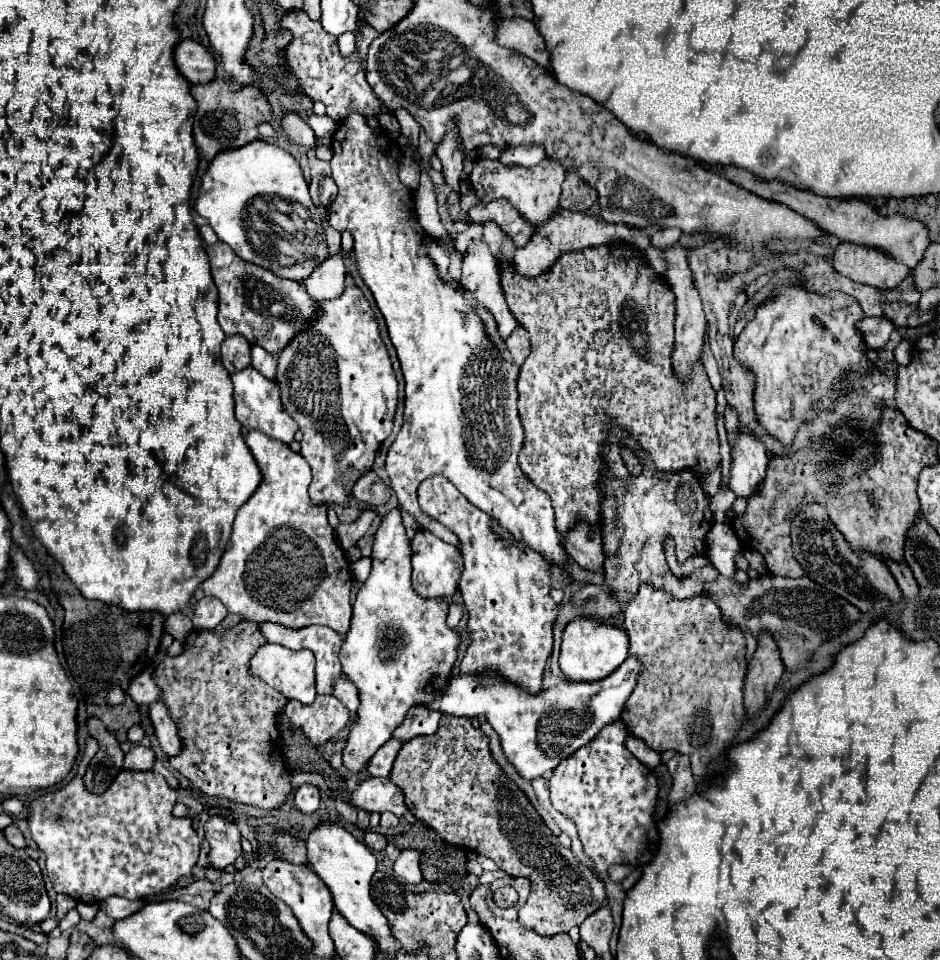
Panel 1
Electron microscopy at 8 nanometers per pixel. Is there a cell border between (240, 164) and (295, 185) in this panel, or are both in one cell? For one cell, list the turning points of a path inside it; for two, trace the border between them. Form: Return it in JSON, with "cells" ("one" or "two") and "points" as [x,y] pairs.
{"cells":"one","points":[[269,165]]}

